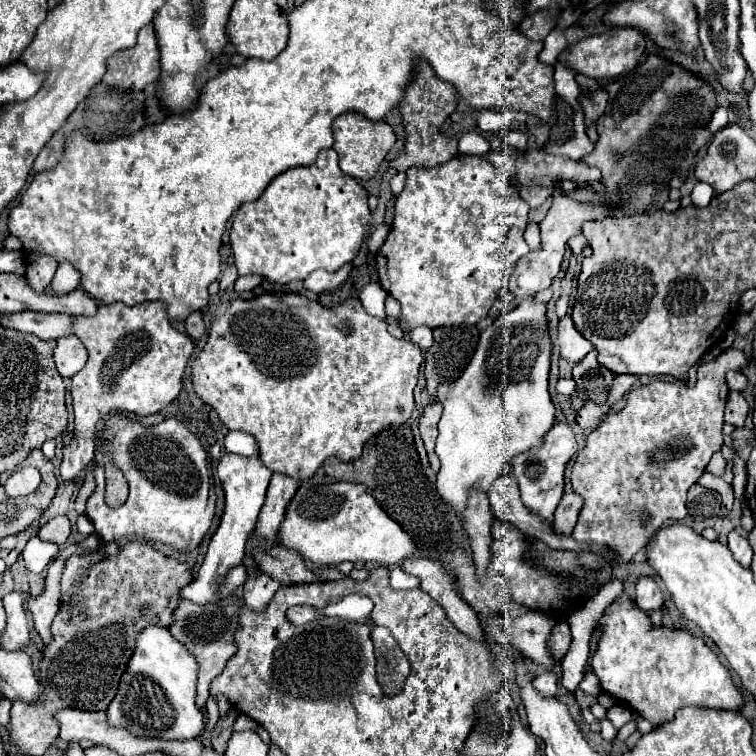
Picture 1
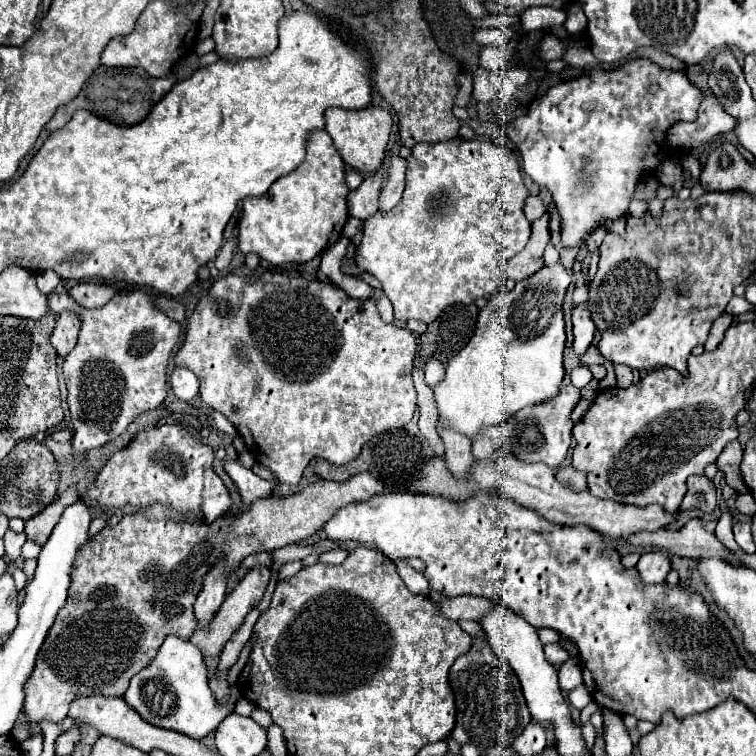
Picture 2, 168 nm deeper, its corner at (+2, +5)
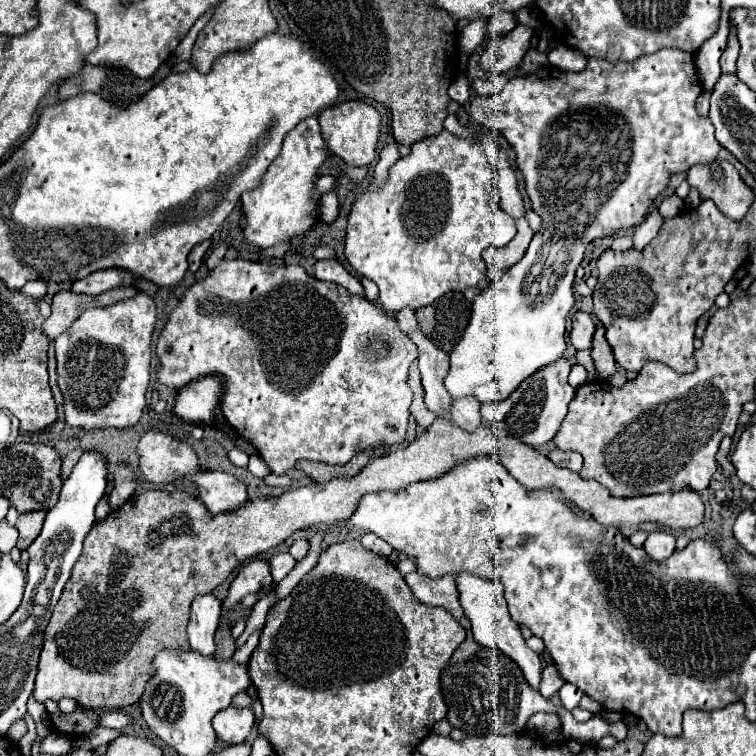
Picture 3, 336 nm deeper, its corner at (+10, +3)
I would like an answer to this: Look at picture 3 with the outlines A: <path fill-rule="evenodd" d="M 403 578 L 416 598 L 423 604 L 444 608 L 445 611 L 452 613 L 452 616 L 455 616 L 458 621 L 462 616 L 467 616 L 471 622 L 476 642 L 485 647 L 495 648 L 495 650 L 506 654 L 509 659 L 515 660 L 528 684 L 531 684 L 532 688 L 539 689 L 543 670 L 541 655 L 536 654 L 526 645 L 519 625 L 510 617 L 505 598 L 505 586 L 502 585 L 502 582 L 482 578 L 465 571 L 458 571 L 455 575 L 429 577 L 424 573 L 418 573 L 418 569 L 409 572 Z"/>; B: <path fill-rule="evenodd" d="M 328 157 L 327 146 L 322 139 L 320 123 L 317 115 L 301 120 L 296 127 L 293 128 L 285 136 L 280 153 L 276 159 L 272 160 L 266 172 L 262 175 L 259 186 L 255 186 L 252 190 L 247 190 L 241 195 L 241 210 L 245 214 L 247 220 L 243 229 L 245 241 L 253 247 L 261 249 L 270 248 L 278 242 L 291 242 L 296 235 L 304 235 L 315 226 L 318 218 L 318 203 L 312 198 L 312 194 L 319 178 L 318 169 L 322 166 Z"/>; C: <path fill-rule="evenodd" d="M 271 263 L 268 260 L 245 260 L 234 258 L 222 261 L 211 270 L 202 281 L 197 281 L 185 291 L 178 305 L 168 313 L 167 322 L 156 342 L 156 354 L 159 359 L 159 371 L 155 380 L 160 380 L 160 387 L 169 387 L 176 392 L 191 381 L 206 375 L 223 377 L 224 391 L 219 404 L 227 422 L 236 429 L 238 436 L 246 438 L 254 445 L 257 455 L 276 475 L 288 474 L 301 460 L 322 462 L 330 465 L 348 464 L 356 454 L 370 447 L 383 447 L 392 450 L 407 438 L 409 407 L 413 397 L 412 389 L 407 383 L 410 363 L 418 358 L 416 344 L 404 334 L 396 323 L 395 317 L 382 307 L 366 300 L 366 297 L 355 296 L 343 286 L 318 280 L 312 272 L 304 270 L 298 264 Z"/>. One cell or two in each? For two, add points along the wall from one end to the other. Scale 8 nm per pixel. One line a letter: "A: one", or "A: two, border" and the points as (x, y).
A: two, border (455, 575), (455, 588), (464, 614)
B: one
C: one

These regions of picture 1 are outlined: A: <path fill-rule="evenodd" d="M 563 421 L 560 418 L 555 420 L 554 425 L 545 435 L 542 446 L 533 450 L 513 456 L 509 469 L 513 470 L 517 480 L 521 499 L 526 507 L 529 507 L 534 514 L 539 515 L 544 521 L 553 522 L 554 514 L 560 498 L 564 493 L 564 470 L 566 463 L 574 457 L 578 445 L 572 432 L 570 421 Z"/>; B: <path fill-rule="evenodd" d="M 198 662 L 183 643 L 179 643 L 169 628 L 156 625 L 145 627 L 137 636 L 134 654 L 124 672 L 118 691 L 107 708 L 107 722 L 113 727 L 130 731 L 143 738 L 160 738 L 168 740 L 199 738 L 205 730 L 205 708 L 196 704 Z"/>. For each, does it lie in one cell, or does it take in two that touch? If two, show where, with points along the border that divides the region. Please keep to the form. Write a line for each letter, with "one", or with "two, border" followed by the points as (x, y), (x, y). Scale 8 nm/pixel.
A: one
B: one

